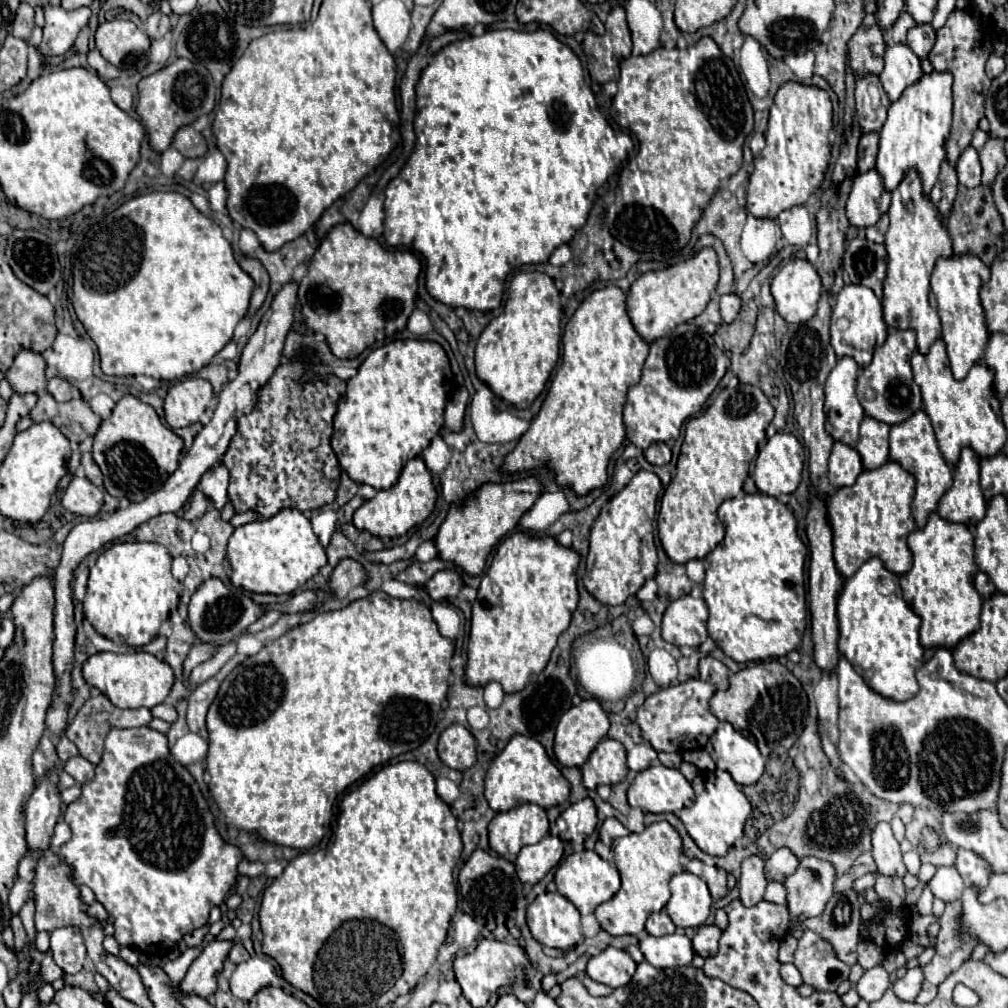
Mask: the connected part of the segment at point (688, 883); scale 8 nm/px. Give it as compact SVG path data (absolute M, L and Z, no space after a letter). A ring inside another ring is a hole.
M683 871L671 879L669 889L671 899L667 901L665 909L671 921L683 929L701 927L707 921L713 903L707 883L701 877Z

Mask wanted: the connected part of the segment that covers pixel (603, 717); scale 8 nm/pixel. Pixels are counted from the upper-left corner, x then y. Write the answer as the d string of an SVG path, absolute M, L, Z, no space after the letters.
M585 699L559 719L555 757L567 767L581 767L609 731L609 717L597 699Z

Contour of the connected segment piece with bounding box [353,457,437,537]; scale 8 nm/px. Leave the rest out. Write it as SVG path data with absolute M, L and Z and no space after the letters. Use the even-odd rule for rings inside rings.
M415 457L405 463L397 483L391 489L381 489L373 499L365 501L353 515L353 525L359 531L369 531L375 537L399 537L405 535L413 525L425 521L433 511L437 493L421 457Z

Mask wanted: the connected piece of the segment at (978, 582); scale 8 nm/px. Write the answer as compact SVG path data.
M977 571L977 575L975 575L975 587L977 587L977 591L979 591L983 597L989 597L989 595L995 593L993 581L991 581L983 571Z

